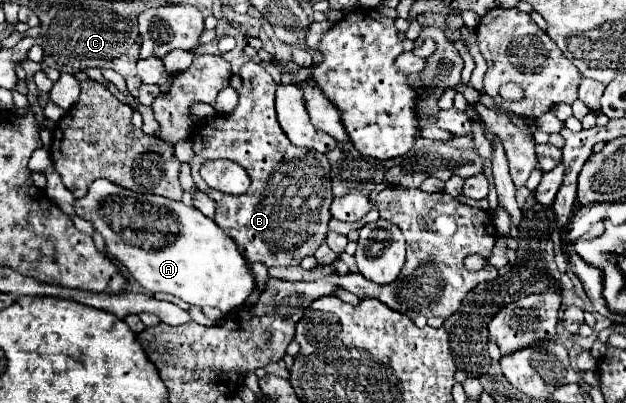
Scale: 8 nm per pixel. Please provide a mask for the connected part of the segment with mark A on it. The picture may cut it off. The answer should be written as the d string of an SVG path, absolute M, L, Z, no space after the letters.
M95 180L89 192L83 198L77 198L75 212L83 220L91 222L93 228L105 236L107 254L117 258L131 276L149 292L169 292L193 306L215 306L223 314L245 304L249 294L255 290L255 282L247 260L237 250L233 238L229 238L211 218L201 214L193 206L185 206L183 202L175 202L155 194L137 194L127 188L119 188L111 180Z

